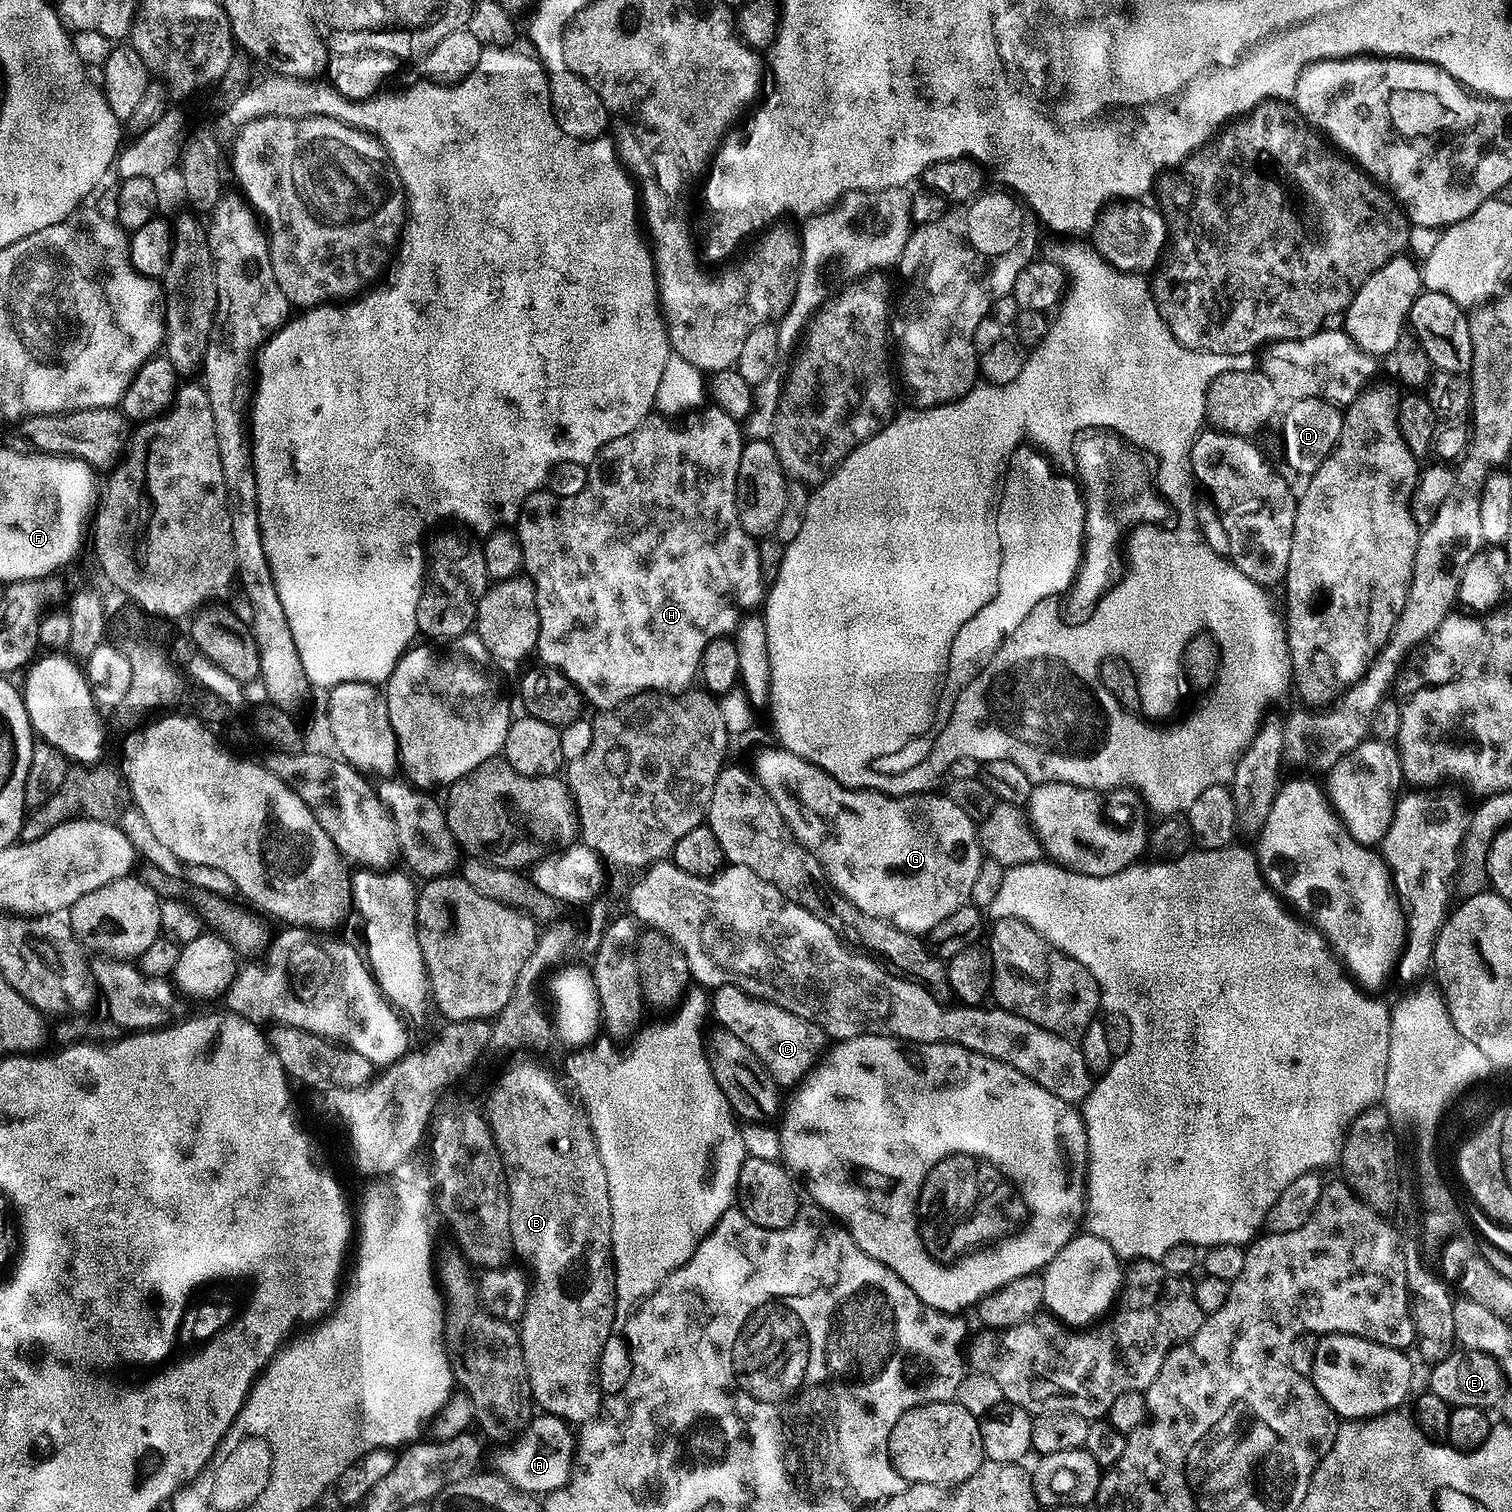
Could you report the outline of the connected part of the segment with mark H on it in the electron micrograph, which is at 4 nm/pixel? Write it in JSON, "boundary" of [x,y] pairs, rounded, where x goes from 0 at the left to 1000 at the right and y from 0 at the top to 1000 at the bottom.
{"boundary":[[[464,269],[447,277],[439,274],[428,275],[421,283],[417,284],[417,287],[403,292],[397,298],[396,306],[385,327],[367,328],[366,325],[358,324],[351,327],[344,336],[340,351],[345,361],[347,378],[354,388],[356,398],[357,416],[354,433],[357,434],[356,438],[359,441],[372,445],[379,456],[392,466],[392,469],[408,468],[411,464],[426,458],[452,459],[456,457],[461,449],[467,427],[473,423],[483,421],[491,412],[489,405],[494,402],[502,403],[506,399],[507,384],[502,372],[502,359],[491,348],[488,337],[488,306],[491,306],[493,288],[490,278],[485,277],[479,271],[468,269]]]}

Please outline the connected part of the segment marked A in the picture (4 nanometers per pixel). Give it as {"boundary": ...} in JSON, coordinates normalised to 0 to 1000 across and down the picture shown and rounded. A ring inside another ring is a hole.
{"boundary":[[[354,935],[354,937],[351,939],[352,937],[346,942],[344,949],[338,954],[338,956],[331,957],[333,958],[329,962],[327,971],[330,976],[337,979],[343,985],[353,988],[362,988],[372,984],[375,981],[378,974],[378,967],[381,964],[382,950],[376,940],[370,939],[368,937]]]}

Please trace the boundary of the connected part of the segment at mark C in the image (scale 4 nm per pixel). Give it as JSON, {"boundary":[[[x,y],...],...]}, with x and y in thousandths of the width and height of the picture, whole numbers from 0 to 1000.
{"boundary":[[[485,651],[474,653],[470,657],[470,669],[472,675],[474,672],[476,677],[474,678],[478,682],[485,684],[485,687],[496,692],[496,694],[505,703],[505,707],[511,711],[514,718],[528,718],[546,698],[546,686],[540,677],[533,673],[528,673],[528,671],[522,671],[522,668],[517,668],[517,665],[512,665],[493,657]]]}

